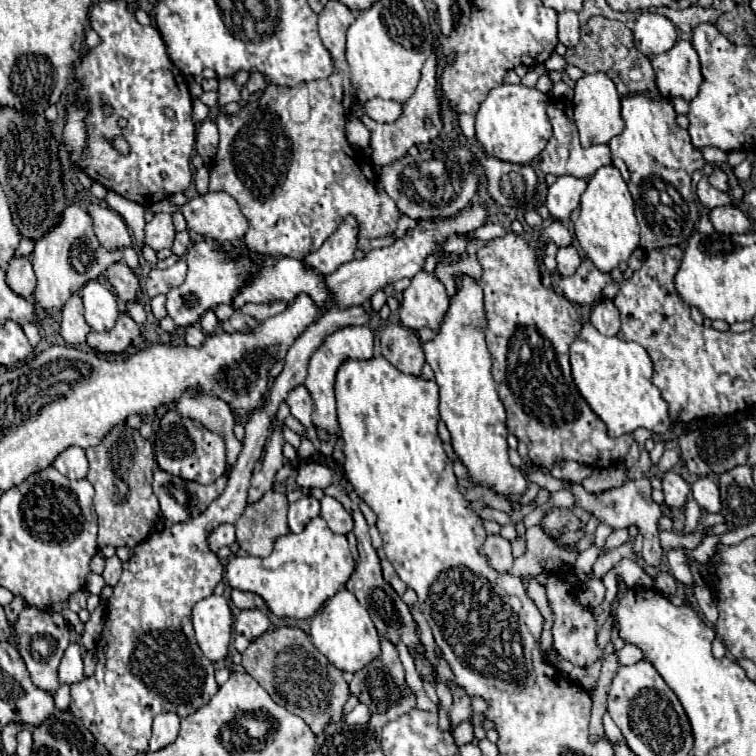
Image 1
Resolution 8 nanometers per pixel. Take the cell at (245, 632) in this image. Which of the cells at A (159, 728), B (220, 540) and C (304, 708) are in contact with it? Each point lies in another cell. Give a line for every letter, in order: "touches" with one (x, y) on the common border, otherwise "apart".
A: apart
B: apart
C: touches (255, 638)

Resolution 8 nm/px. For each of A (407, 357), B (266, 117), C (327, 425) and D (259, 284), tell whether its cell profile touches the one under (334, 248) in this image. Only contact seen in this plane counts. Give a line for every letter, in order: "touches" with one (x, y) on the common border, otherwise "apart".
A: apart
B: touches (334, 232)
C: apart
D: touches (313, 269)

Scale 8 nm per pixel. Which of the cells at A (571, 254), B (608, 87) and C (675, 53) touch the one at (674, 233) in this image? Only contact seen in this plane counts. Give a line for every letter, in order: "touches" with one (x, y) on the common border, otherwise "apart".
A: apart
B: touches (622, 120)
C: touches (664, 96)

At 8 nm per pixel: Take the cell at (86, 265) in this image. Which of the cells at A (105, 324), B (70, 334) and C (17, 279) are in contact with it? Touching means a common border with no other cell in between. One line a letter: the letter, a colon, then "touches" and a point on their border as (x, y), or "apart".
A: touches (86, 283)
B: touches (66, 301)
C: touches (35, 275)

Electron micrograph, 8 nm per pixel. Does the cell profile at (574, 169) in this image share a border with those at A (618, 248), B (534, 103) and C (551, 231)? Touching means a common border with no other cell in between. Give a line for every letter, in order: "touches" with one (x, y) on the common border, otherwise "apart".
A: touches (598, 168)
B: touches (551, 129)
C: apart

